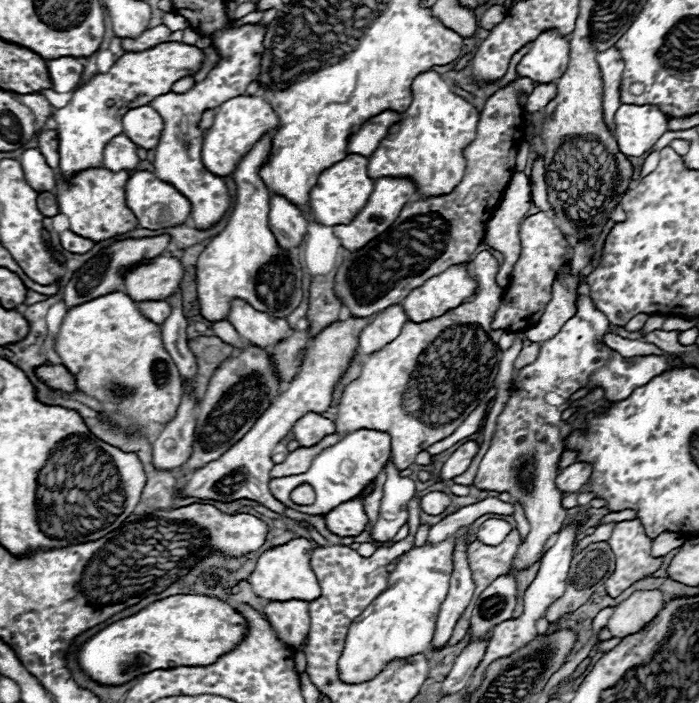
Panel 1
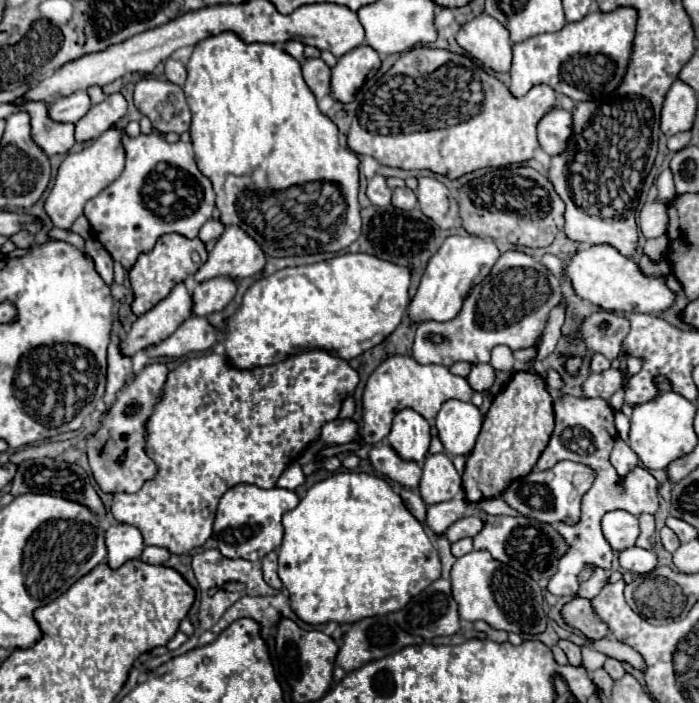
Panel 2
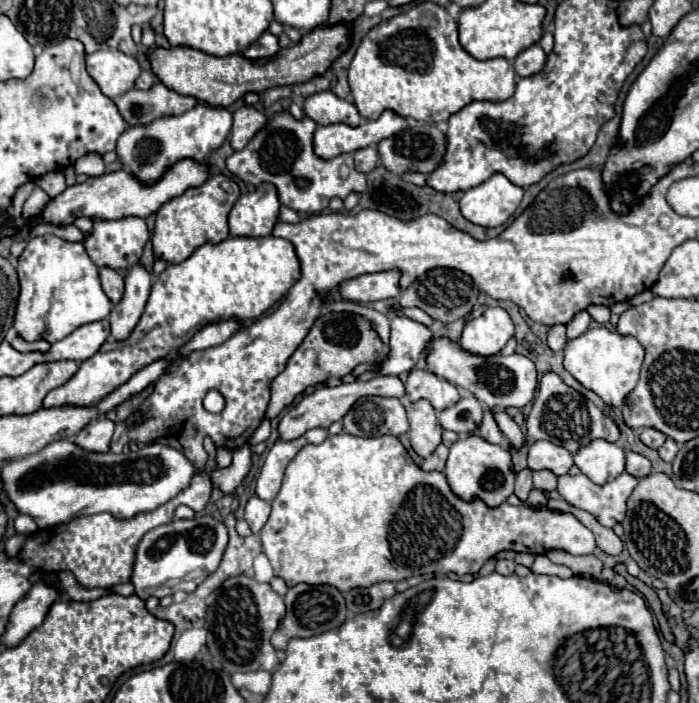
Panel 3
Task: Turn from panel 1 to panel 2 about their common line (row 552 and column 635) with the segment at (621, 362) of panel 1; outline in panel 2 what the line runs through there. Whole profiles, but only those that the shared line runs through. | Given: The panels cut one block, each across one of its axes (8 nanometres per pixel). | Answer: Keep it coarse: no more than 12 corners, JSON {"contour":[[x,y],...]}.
{"contour":[[626,510],[606,512],[602,532],[614,550],[636,544],[638,518]]}

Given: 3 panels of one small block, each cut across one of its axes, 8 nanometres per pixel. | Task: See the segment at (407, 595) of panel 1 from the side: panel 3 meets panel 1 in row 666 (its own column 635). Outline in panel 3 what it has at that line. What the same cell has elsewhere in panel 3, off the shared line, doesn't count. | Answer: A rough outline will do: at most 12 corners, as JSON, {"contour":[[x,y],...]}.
{"contour":[[588,328],[564,346],[564,368],[620,408],[644,348],[634,336]]}

